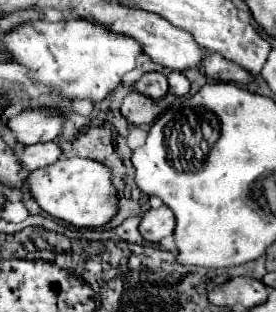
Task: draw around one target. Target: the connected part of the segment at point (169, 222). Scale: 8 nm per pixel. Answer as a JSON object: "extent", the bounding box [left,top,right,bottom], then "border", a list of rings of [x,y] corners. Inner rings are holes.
{"extent":[139,204,175,242],"border":[[[163,204],[161,208],[147,210],[141,220],[139,230],[141,230],[143,238],[149,242],[161,242],[163,238],[171,236],[175,230],[175,216],[173,216],[171,208]]]}

